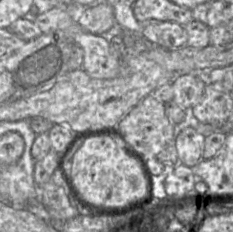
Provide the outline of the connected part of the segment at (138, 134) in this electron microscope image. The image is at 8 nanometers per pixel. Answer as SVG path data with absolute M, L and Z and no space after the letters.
M152 95L133 107L117 127L126 141L145 158L162 151L177 135L177 126L167 117L164 103Z

